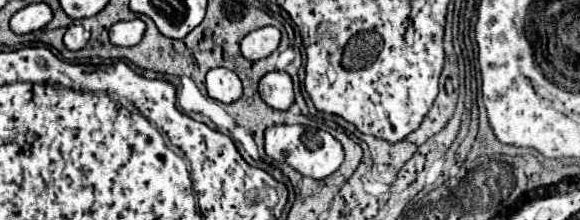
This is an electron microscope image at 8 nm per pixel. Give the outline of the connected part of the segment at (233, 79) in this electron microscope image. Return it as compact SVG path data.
M217 67L217 69L211 69L207 73L207 93L209 97L221 101L221 103L233 103L241 97L241 81L239 77L225 69L225 67Z

